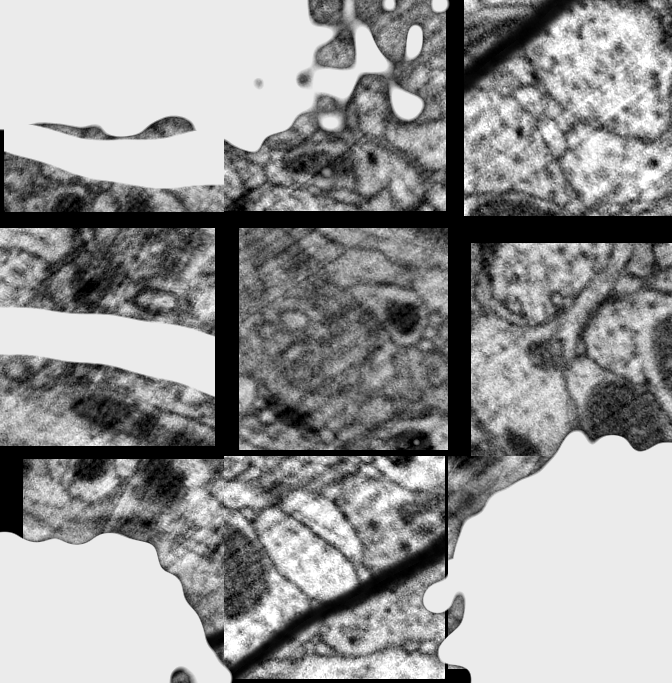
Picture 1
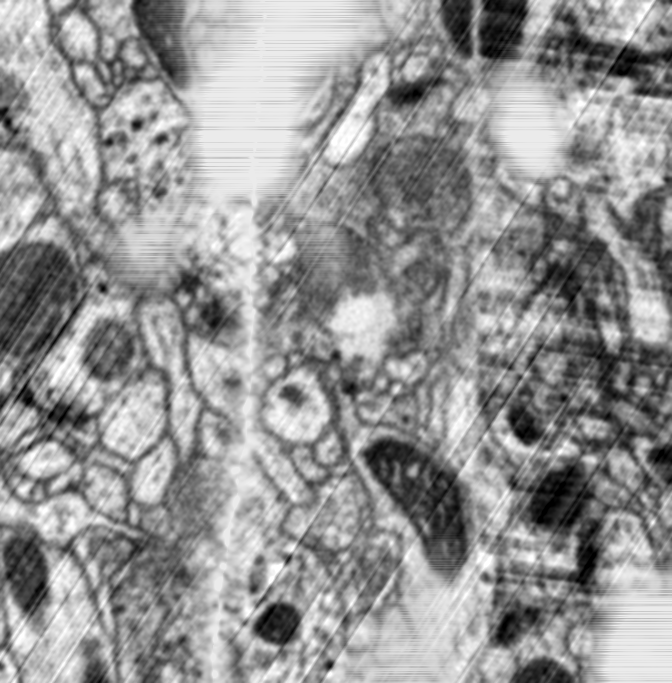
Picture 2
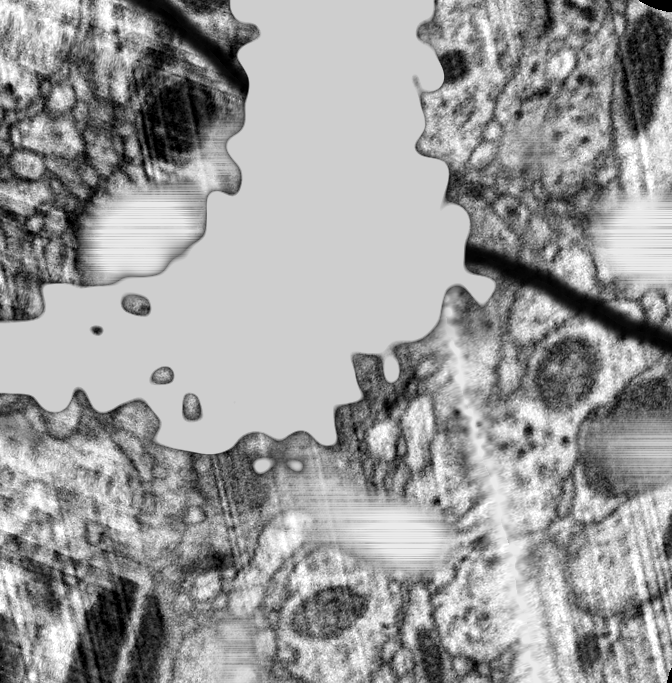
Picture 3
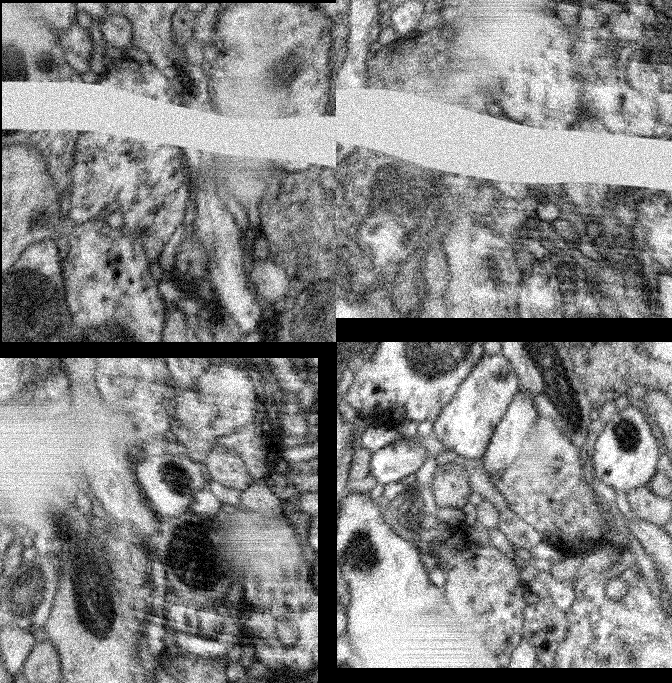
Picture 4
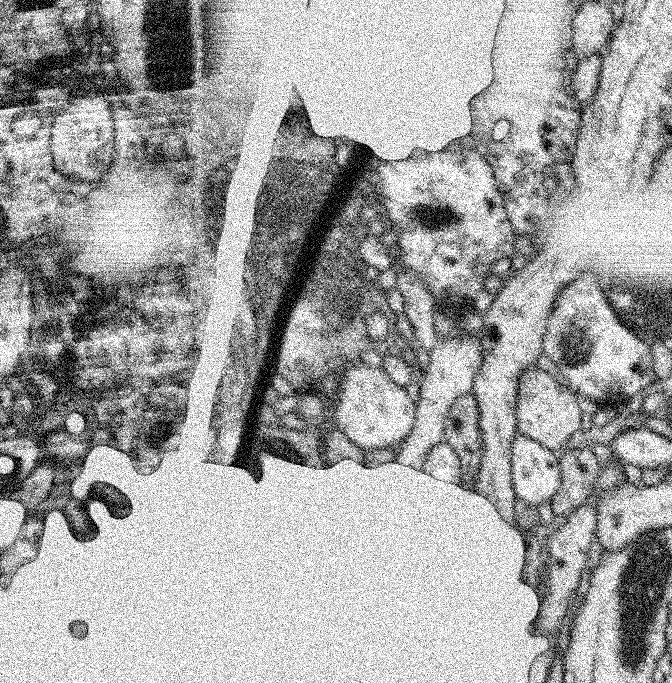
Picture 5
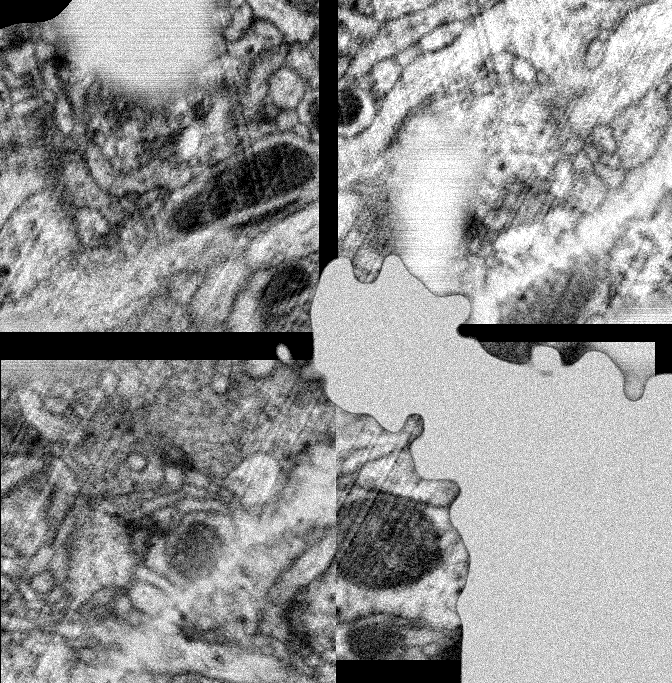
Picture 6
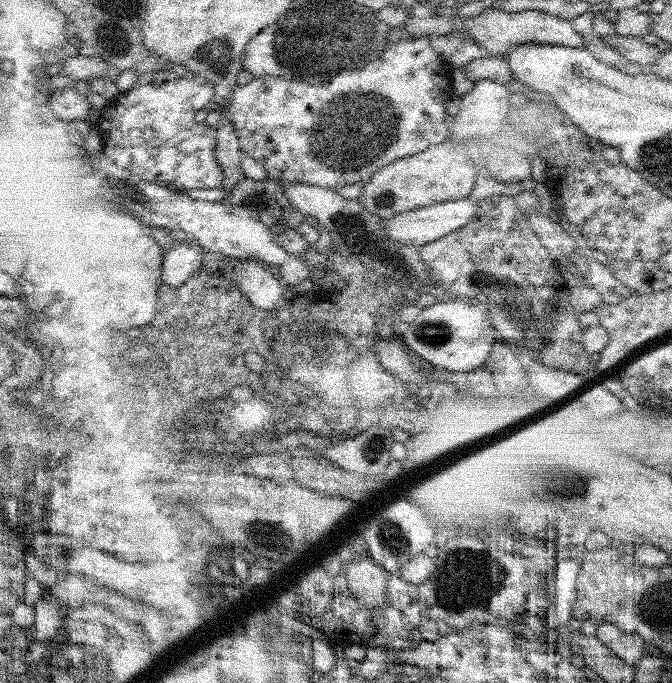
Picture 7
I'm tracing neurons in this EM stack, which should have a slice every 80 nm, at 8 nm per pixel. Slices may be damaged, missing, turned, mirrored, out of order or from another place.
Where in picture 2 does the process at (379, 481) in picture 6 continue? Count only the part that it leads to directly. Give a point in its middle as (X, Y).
(130, 427)

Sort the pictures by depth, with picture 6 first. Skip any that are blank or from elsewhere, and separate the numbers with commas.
6, 1, 7, 4, 3, 2, 5

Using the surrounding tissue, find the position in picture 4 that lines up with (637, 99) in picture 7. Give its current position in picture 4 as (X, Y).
(375, 605)

